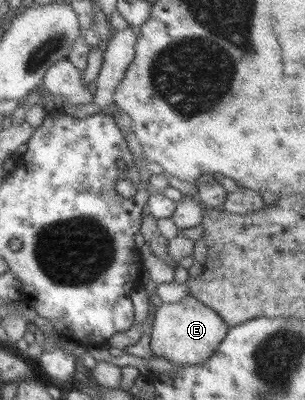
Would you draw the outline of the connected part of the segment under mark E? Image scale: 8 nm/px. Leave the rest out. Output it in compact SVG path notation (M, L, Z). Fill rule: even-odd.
M191 296L177 303L164 303L156 309L151 325L150 350L154 357L163 357L174 366L198 364L216 350L224 340L229 327L216 311L211 311Z

